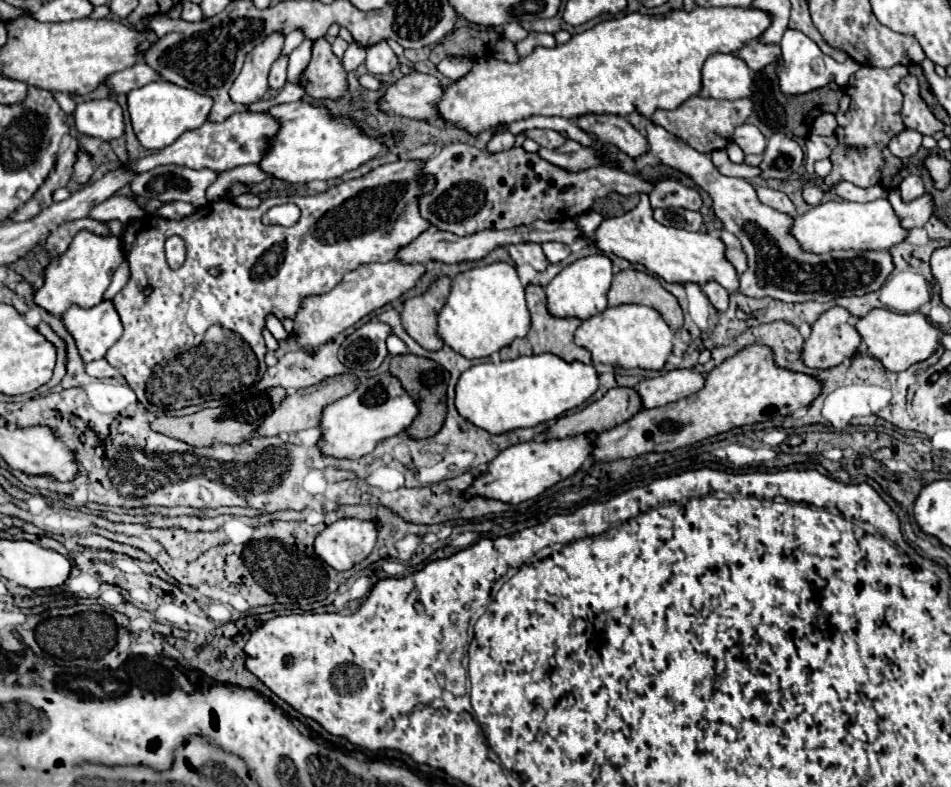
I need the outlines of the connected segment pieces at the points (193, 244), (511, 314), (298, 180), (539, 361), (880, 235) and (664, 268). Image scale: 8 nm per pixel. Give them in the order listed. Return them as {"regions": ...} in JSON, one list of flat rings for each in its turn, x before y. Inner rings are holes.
{"regions":[[[400,160,380,166,358,180,342,182,322,194,268,198,254,210,240,208,230,200,216,200,196,208,192,216,182,220,166,220,148,214,128,222,120,240,124,258,130,266,130,280,112,300,124,324,124,334,106,352,108,364,120,370,128,386,136,392,138,402,150,412,218,400,230,392,240,392,256,384,266,372,266,344,262,338,266,316,274,314,278,320,292,320,306,296,330,292,346,272,360,264,394,260,400,246,410,244,430,226,416,210,416,198,432,190,432,178,428,178,426,184,418,184,420,166,422,162,418,160],[282,202,298,204,302,210,300,220,290,228,264,226,262,214,270,206],[172,234,182,236,188,250,186,262,178,270,172,270,164,256,164,240],[210,268,220,268,220,274,212,276],[146,286,152,288,150,294,144,294]],[[504,262,472,268,452,280,452,292,438,314,438,334,446,346,464,358,488,358,512,340,524,338,530,330,530,314,524,300,524,286,516,268]],[[306,102,276,104,268,114,280,124,278,134,268,138,268,148,264,150,258,166,270,178,278,178,290,184,304,184,310,180,332,180,340,178,368,160,376,158,384,148,396,144,396,138,380,136,376,140,366,138,360,128,352,126,348,118,332,118,326,108,310,106]],[[554,354,520,356,508,362,484,362,468,368,456,384,456,410,490,434,530,428,584,404,598,390,598,372,590,364,564,362]],[[830,200,810,208,808,212,794,216,790,234,796,238,804,252,824,254,830,250,886,250,908,236,892,212,890,202,874,200,866,204,848,202,848,200]],[[648,194,640,196,640,202,634,210,616,218,604,218,602,224,594,230,594,234,584,234,584,238,604,254,616,254,632,264,642,264,652,274,664,278,670,284,694,282,702,286,710,280,716,280,728,292,736,292,738,274,734,266,724,258,724,244,720,242,720,238,708,232,688,232,658,224,652,218]]]}

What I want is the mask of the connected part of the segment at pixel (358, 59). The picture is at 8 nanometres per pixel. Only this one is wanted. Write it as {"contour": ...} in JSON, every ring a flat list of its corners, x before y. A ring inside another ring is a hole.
{"contour":[[350,44,350,48,346,50,342,62,344,62,344,68,348,72,352,72,352,70,356,70,364,62,364,58,366,58,366,48,360,46,360,44]]}

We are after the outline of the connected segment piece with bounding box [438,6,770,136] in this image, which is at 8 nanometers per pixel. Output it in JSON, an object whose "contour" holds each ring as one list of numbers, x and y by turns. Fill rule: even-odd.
{"contour":[[700,8,690,14,684,10,672,10,668,14,644,16,640,12,626,14,596,24,594,28,574,34,566,44,554,48,536,48,530,56,520,58,516,64,508,64,496,58,474,60,470,72,454,84,444,86,444,94,438,102,440,116,472,136,500,124,512,124,530,116,562,116,576,120,584,114,616,114,628,116,638,112,650,118,656,110,674,110,688,98,700,92,700,70,708,56,718,52,736,52,770,26,770,14,756,8]]}

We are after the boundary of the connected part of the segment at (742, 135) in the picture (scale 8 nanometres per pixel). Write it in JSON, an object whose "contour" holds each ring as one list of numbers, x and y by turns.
{"contour":[[752,124,738,126,734,132,734,142,742,148,744,154,762,154,766,148,766,138]]}

